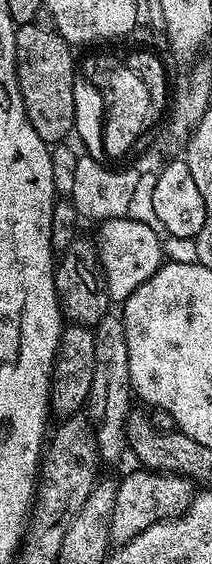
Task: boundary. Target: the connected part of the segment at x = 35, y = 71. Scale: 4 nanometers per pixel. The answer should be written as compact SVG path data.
M37 23L17 26L16 71L18 86L36 135L53 147L67 140L74 133L75 104L73 103L73 83L76 76L75 50L57 31L42 32Z

